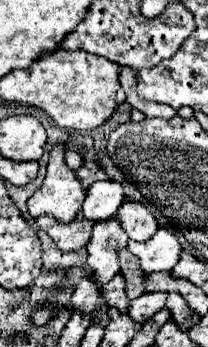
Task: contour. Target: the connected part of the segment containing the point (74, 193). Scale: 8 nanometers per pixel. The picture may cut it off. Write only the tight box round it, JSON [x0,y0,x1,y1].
[27,144,85,224]

